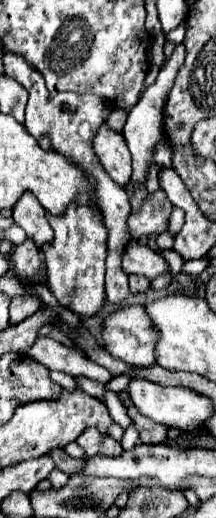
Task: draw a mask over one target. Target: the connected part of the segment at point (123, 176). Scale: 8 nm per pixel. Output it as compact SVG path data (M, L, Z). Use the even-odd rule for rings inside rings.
M102 123L102 127L96 131L96 137L92 139L92 149L94 149L100 165L104 167L104 171L118 185L124 187L132 175L130 155L128 155L128 147L124 143L124 135L110 129L106 123Z

